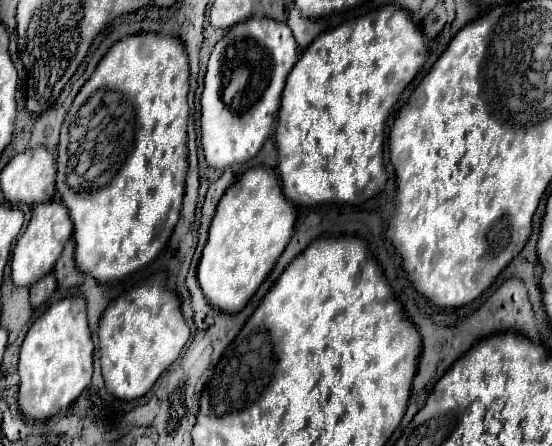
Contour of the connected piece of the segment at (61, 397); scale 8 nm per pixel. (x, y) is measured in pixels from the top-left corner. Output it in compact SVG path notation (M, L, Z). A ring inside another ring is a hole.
M79 296L63 298L47 308L29 328L19 358L19 408L25 416L45 420L69 408L89 386L93 374L93 342L87 326L85 300Z

